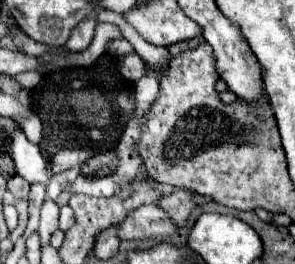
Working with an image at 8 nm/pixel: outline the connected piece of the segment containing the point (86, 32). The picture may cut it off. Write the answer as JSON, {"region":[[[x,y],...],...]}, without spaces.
{"region":[[[86,18],[82,20],[70,34],[68,42],[66,42],[66,48],[70,48],[72,52],[80,52],[84,48],[90,46],[92,38],[94,38],[94,26],[96,26],[96,20],[92,18]]]}

